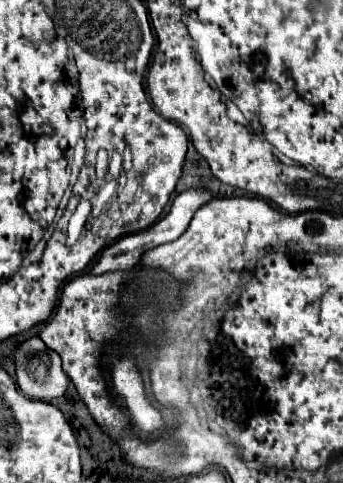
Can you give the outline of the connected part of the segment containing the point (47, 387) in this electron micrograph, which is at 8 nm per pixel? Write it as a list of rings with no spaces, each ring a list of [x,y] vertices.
[[[34,336],[28,340],[30,352],[24,352],[24,344],[16,348],[16,382],[20,390],[34,400],[52,400],[64,396],[68,388],[68,376],[62,370],[60,356],[46,348],[46,344]]]

